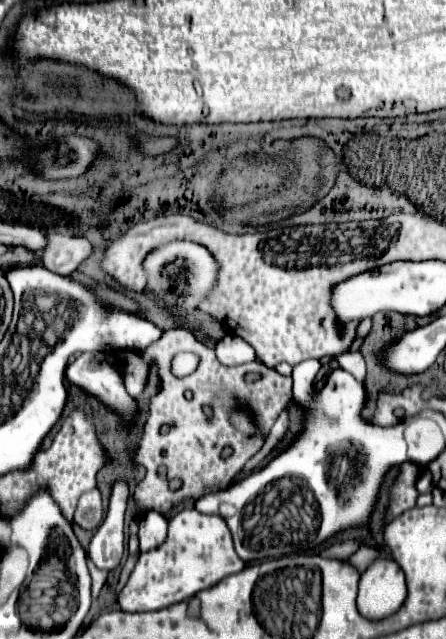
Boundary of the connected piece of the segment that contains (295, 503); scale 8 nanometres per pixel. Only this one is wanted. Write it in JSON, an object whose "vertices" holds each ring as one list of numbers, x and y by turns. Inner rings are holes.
{"vertices":[[306,359,304,363,294,365,294,371,292,371,292,379,294,379,294,385,292,385,292,403,296,403,296,405,302,409,302,413,304,413,304,429,302,429,302,433,296,435,296,437,292,439,292,443,290,443,280,455,276,455,266,467,262,467,260,471,250,473,246,479,242,479,240,483,230,485,230,487,228,487,226,491,222,491,222,493,206,495,204,499,198,499,196,505,194,505,196,511,200,511,200,513,210,513,210,515,220,515,220,517,224,517,226,525,228,525,230,531,232,531,234,549,236,549,238,557,240,557,242,561,246,561,246,563,250,563,250,561,264,561,266,557,270,557,270,559,282,557,282,555,288,555,288,553,296,553,296,551,300,551,300,549,302,549,302,551,310,551,310,549,316,549,316,545,322,545,324,541,328,541,330,537,342,533,344,529,368,527,368,521,370,521,370,515,372,515,372,511,374,511,374,507,376,507,378,493,380,493,380,487,382,487,382,483,384,483,386,473,392,469,392,465,400,465,400,463,406,461,406,441,404,441,404,437,402,437,402,431,404,431,406,421,396,423,396,425,392,425,392,427,380,427,380,425,374,425,374,423,364,421,362,415,360,415,360,411,362,411,362,407,364,407,364,401,366,401,364,383,360,383,358,379,354,379,354,377,352,377,350,373,346,373,344,369,334,369,334,371,328,373,326,385,324,385,320,391,316,391,316,389,314,389,314,379,316,379,318,371,320,371,320,361,318,361,318,359]]}

